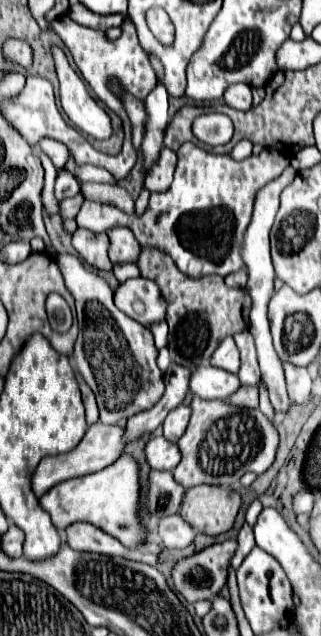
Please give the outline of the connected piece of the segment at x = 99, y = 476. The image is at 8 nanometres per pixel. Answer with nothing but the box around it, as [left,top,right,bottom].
[40,454,146,550]

